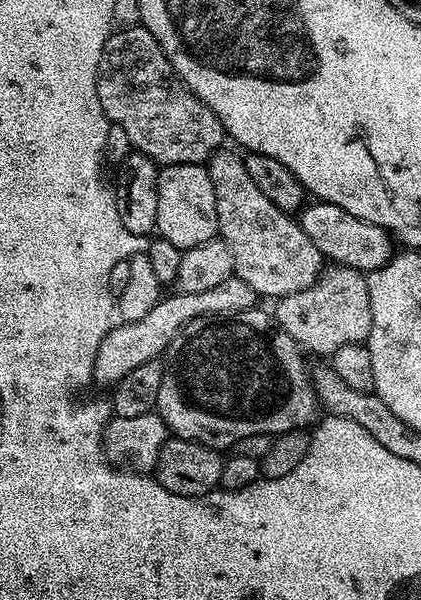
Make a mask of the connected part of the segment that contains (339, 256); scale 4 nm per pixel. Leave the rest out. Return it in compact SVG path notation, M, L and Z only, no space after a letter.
M312 200L304 204L297 220L305 235L313 239L313 247L317 247L317 251L321 251L328 262L348 265L366 275L381 268L393 256L391 234L373 223L365 223L365 219L357 219L357 215L349 215L349 211L341 211L341 207L333 203Z

